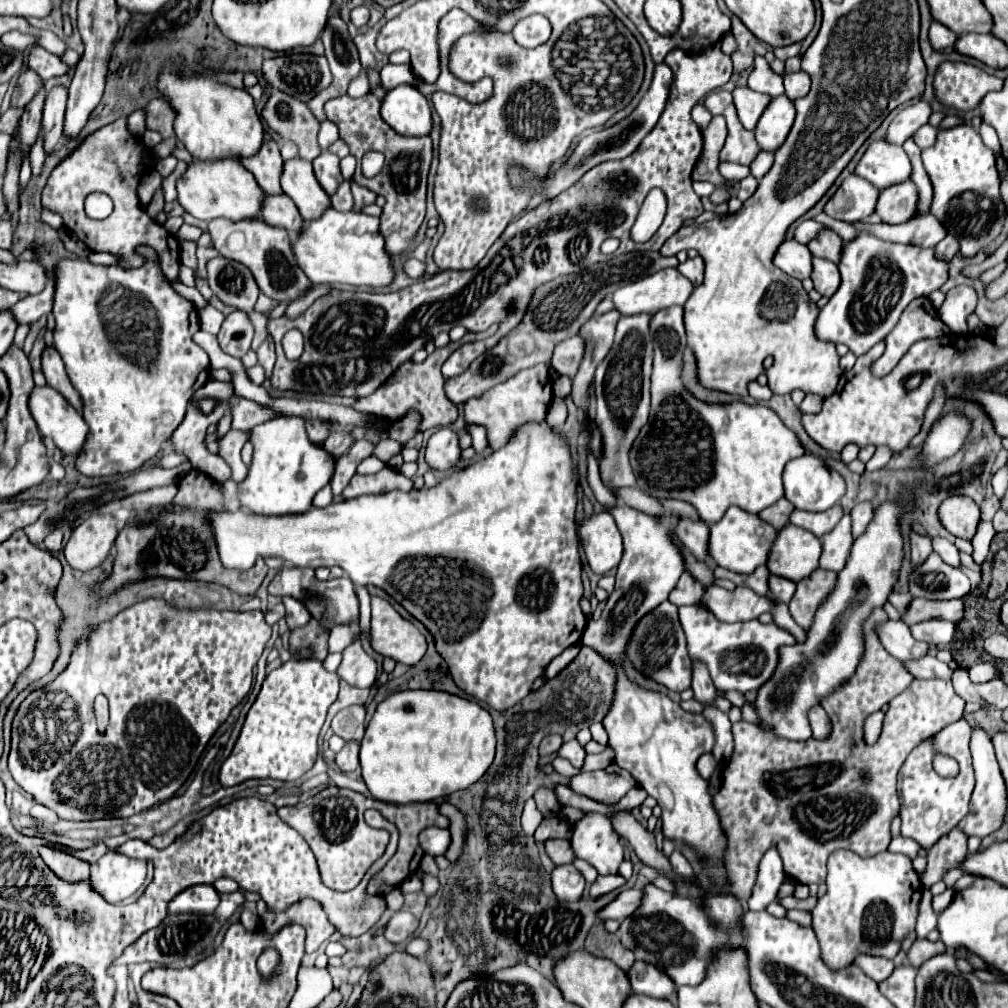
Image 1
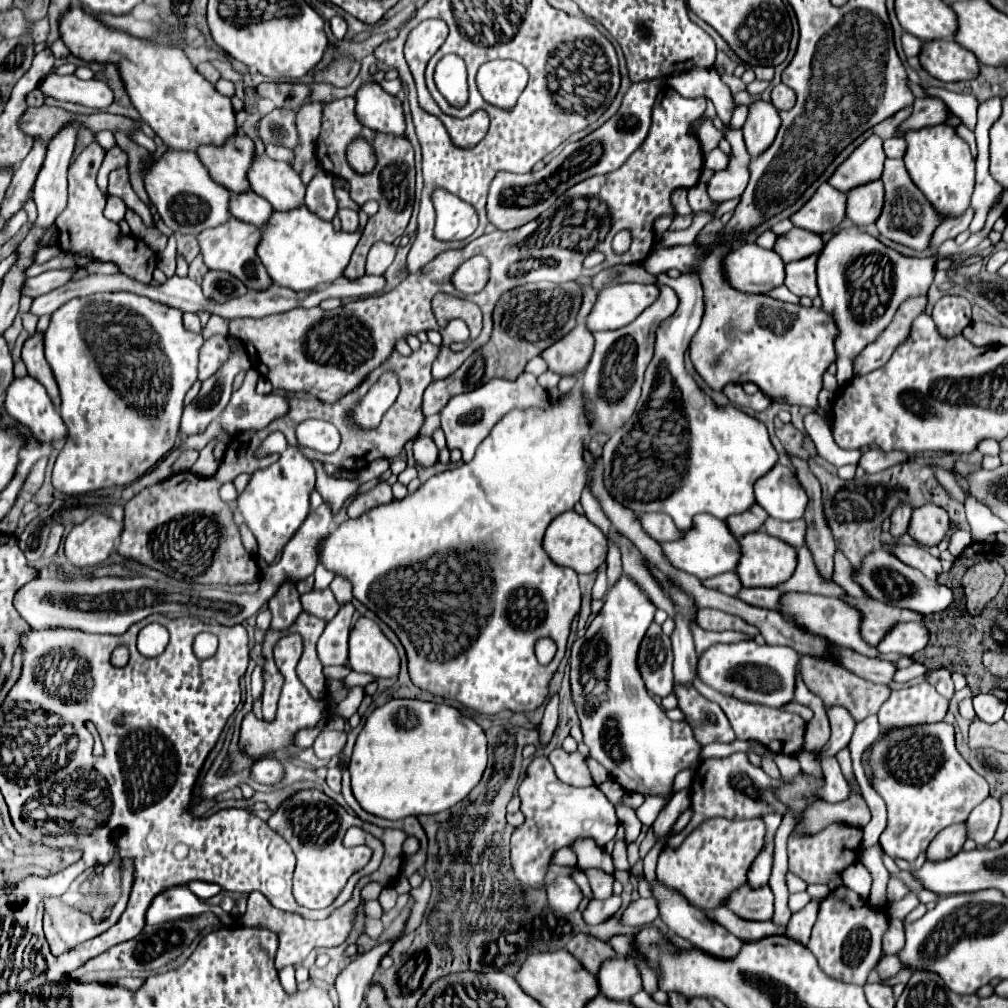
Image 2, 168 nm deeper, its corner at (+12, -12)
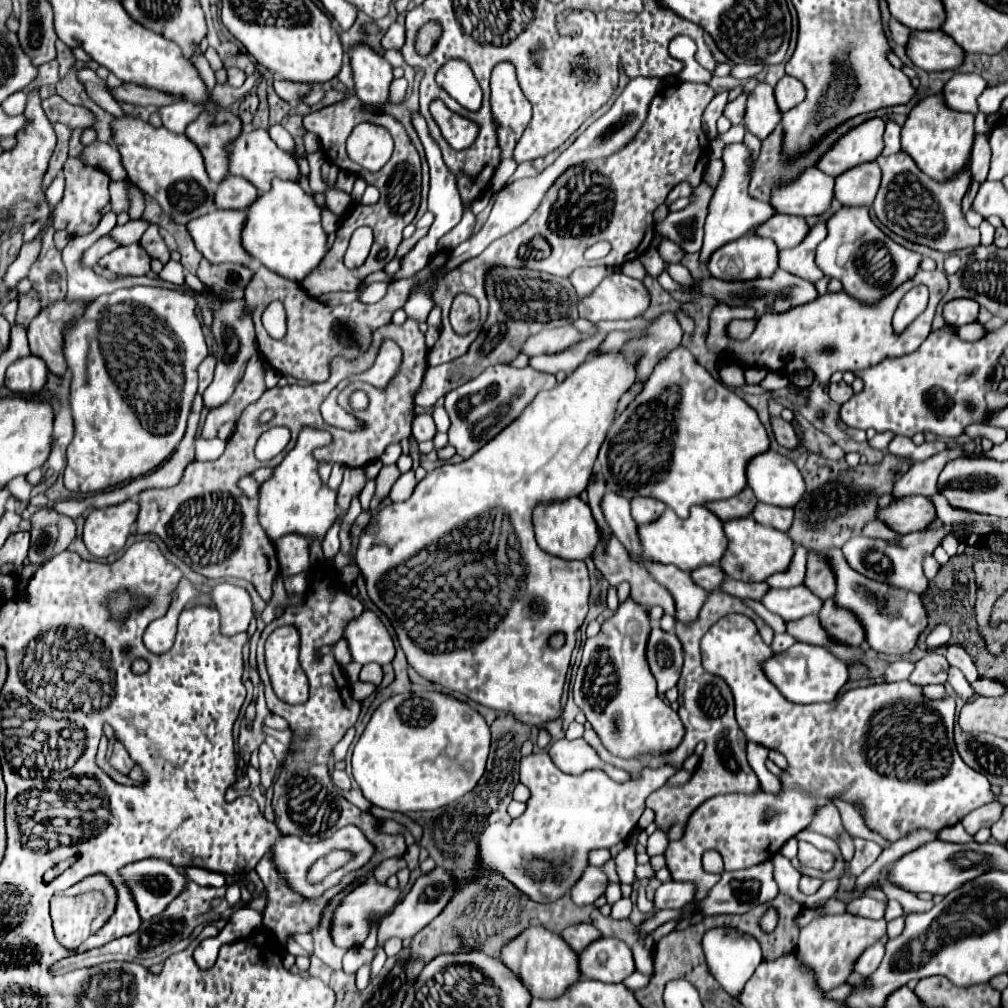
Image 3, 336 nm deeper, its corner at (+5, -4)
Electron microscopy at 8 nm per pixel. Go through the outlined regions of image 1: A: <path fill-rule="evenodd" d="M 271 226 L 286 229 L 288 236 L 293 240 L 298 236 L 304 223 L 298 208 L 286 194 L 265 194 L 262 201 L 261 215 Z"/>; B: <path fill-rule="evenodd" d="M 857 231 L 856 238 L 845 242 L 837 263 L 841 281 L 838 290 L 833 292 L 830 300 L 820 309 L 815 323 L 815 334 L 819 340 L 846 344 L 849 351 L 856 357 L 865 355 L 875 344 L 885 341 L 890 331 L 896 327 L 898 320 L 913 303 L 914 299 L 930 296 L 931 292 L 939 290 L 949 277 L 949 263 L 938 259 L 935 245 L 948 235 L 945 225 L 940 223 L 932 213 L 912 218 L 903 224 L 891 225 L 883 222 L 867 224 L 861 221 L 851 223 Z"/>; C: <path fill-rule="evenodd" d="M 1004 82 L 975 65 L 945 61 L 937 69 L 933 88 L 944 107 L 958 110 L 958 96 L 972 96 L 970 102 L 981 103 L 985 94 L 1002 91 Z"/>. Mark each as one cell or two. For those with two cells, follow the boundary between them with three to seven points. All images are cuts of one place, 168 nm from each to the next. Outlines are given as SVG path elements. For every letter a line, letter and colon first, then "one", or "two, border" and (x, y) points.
A: one
B: two, border (859, 231), (872, 232), (882, 239), (934, 247)
C: one

